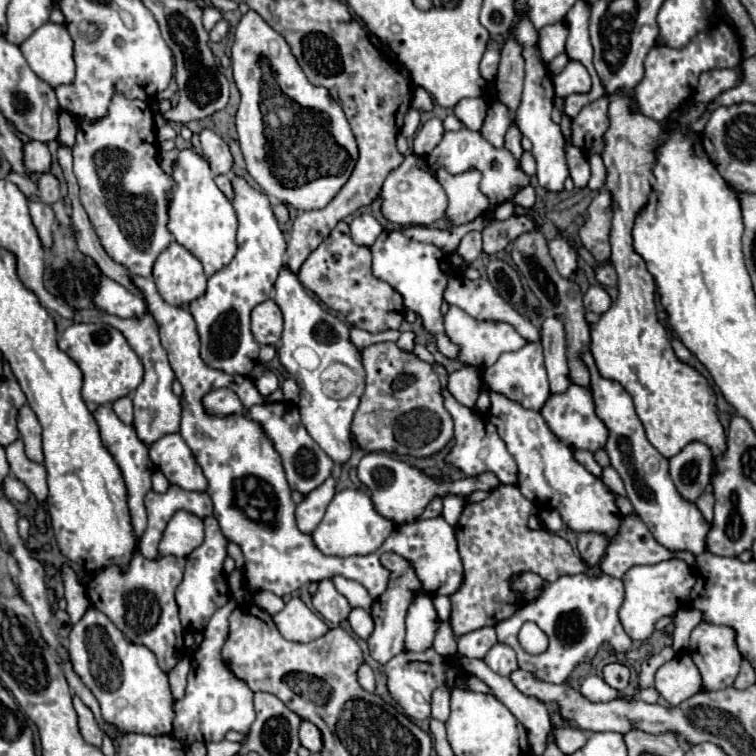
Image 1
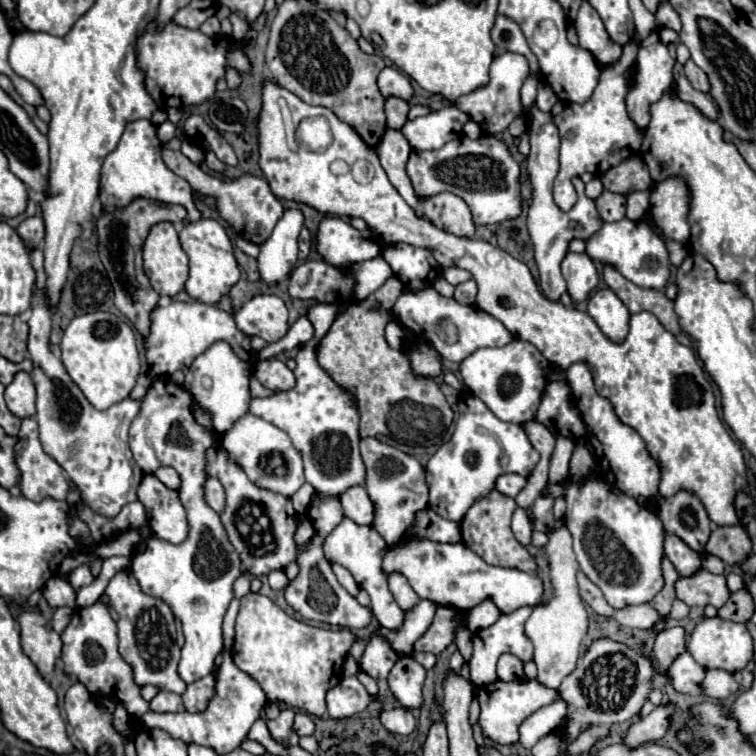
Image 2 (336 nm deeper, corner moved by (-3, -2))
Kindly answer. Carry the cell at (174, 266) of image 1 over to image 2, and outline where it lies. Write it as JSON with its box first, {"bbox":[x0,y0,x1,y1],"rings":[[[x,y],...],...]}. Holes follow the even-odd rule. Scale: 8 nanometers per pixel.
{"bbox":[144,222,188,296],"rings":[[[170,222],[152,226],[144,242],[144,272],[158,294],[176,296],[188,280],[188,256],[180,246],[178,230]]]}

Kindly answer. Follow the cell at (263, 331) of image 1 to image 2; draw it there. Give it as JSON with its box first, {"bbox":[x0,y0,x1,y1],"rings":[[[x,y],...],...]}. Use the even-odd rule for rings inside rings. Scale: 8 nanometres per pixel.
{"bbox":[234,294,288,344],"rings":[[[270,294],[270,296],[254,296],[246,302],[240,312],[234,314],[236,326],[246,336],[260,336],[268,344],[278,342],[288,332],[288,308],[286,304]]]}

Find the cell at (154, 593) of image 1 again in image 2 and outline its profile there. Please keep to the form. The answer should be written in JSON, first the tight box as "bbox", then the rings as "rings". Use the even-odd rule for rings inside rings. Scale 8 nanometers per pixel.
{"bbox":[106,570,184,694],"rings":[[[120,570],[106,586],[106,596],[110,606],[118,612],[118,638],[120,654],[132,666],[138,686],[154,684],[162,690],[176,694],[184,692],[184,680],[178,676],[176,666],[180,660],[180,646],[176,642],[176,622],[172,608],[154,596],[148,596],[140,590],[132,570]]]}

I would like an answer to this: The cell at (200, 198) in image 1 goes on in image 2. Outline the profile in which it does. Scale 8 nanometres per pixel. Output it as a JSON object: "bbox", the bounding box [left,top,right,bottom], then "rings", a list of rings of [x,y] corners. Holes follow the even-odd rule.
{"bbox":[180,218,240,304],"rings":[[[200,218],[198,222],[190,222],[180,230],[180,242],[190,258],[190,278],[186,282],[186,292],[194,300],[216,304],[240,278],[238,262],[234,258],[234,246],[226,228],[214,218]]]}

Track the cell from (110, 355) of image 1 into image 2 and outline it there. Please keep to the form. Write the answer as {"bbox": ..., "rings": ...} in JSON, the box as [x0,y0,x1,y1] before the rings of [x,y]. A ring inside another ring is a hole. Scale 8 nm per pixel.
{"bbox":[60,312,140,410],"rings":[[[110,312],[76,316],[64,330],[60,350],[66,372],[96,410],[106,410],[112,404],[128,398],[140,374],[140,358],[134,332],[124,320]]]}

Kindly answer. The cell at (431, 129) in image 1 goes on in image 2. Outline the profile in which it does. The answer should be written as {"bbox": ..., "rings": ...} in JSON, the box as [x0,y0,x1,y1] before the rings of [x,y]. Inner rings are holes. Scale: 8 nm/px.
{"bbox":[400,106,468,150],"rings":[[[446,106],[438,112],[408,120],[400,130],[414,150],[436,150],[458,138],[468,114],[456,110],[456,106]]]}

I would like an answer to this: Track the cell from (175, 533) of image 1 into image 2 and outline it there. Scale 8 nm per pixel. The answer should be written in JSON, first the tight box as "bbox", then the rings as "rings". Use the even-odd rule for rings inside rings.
{"bbox":[138,474,190,544],"rings":[[[146,474],[138,490],[138,500],[144,502],[148,524],[156,538],[172,544],[180,544],[188,538],[190,526],[178,492],[168,490],[154,474]]]}

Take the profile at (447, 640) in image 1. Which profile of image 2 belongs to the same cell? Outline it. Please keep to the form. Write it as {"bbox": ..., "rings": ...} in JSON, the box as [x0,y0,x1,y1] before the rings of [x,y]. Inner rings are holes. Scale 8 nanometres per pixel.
{"bbox":[324,518,404,630],"rings":[[[342,518],[342,522],[324,540],[324,554],[326,554],[328,562],[342,564],[344,568],[348,568],[352,572],[358,586],[368,592],[368,596],[372,600],[370,608],[372,608],[376,620],[380,622],[380,626],[384,626],[388,630],[400,630],[404,624],[404,612],[400,610],[400,606],[396,606],[396,600],[392,598],[392,592],[388,590],[384,572],[380,570],[382,556],[386,554],[386,550],[388,550],[388,544],[376,532],[374,526],[362,526],[350,518]]]}

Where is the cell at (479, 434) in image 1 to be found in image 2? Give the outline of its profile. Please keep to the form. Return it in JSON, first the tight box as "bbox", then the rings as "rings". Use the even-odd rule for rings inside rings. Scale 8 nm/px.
{"bbox":[426,394,540,522],"rings":[[[466,394],[458,402],[458,422],[452,438],[438,448],[438,452],[428,460],[426,474],[430,486],[430,510],[446,520],[460,522],[472,506],[472,502],[488,490],[494,488],[494,482],[500,474],[520,474],[530,476],[540,454],[528,440],[526,430],[520,424],[498,420],[474,394]]]}

